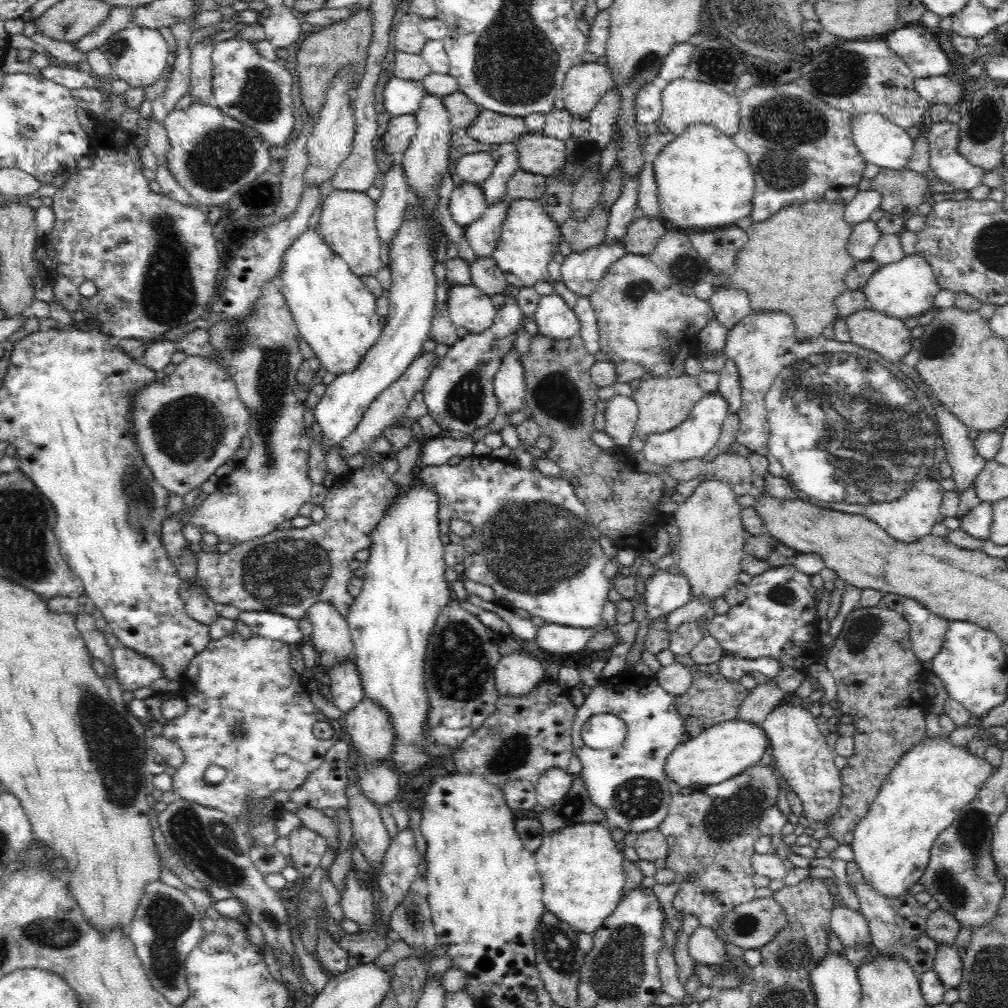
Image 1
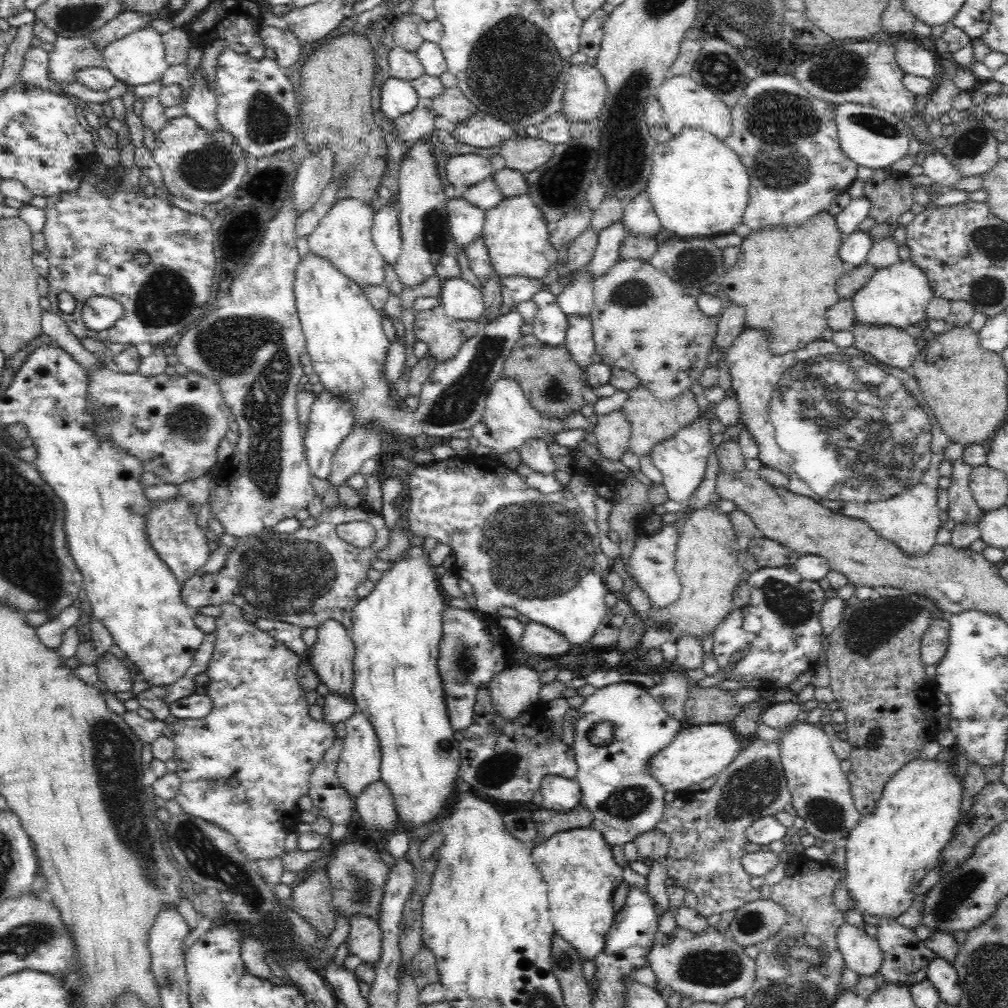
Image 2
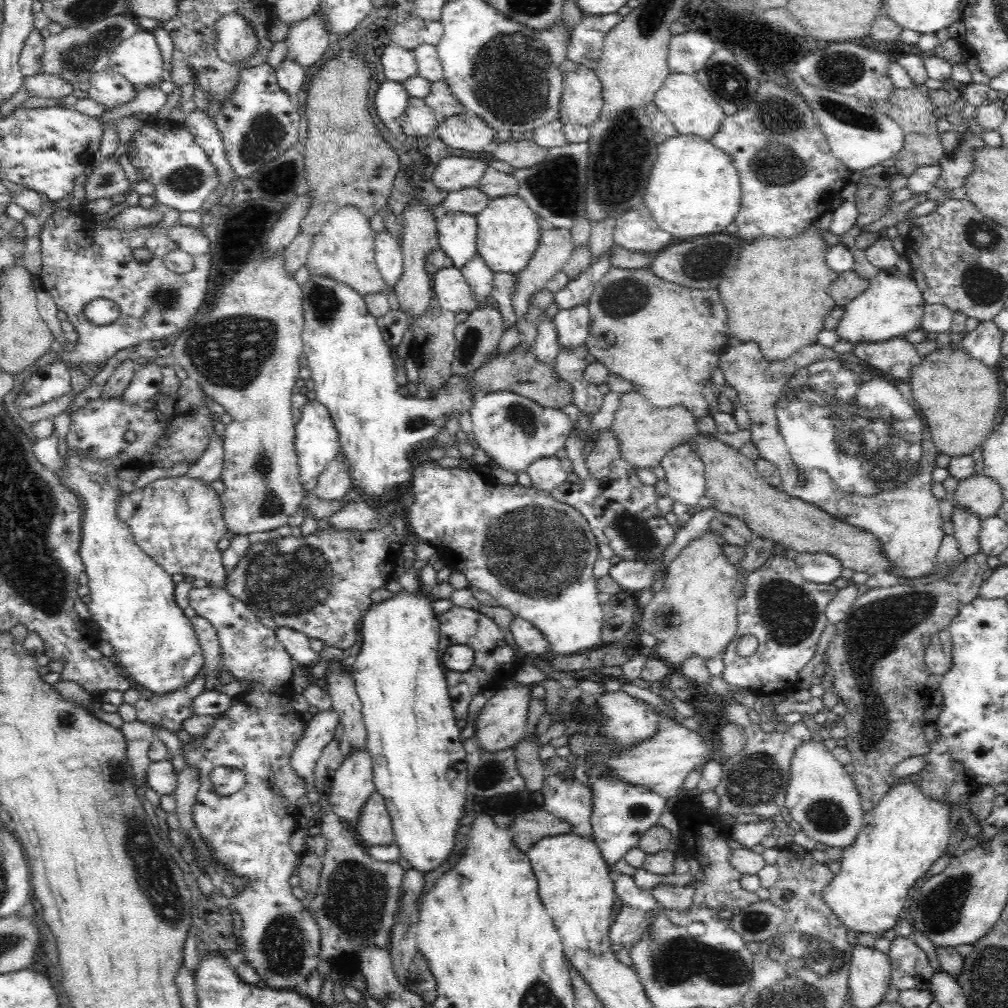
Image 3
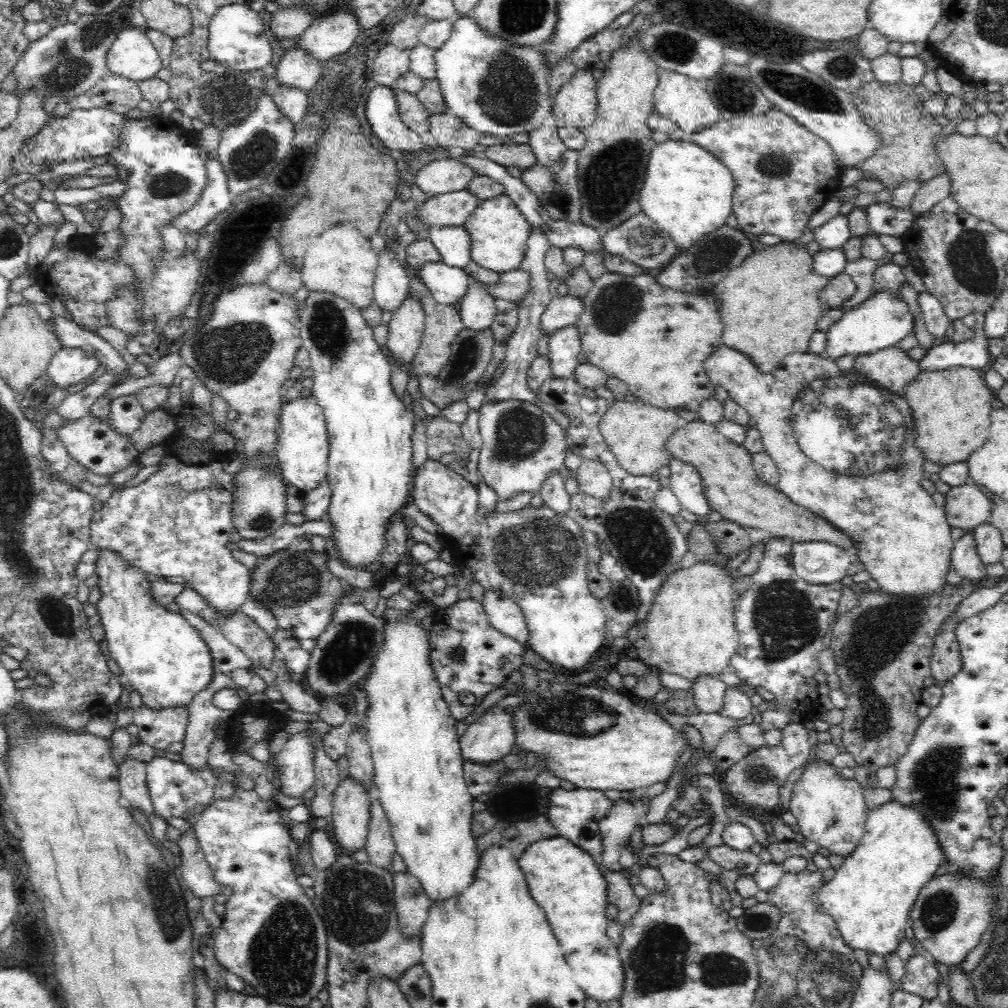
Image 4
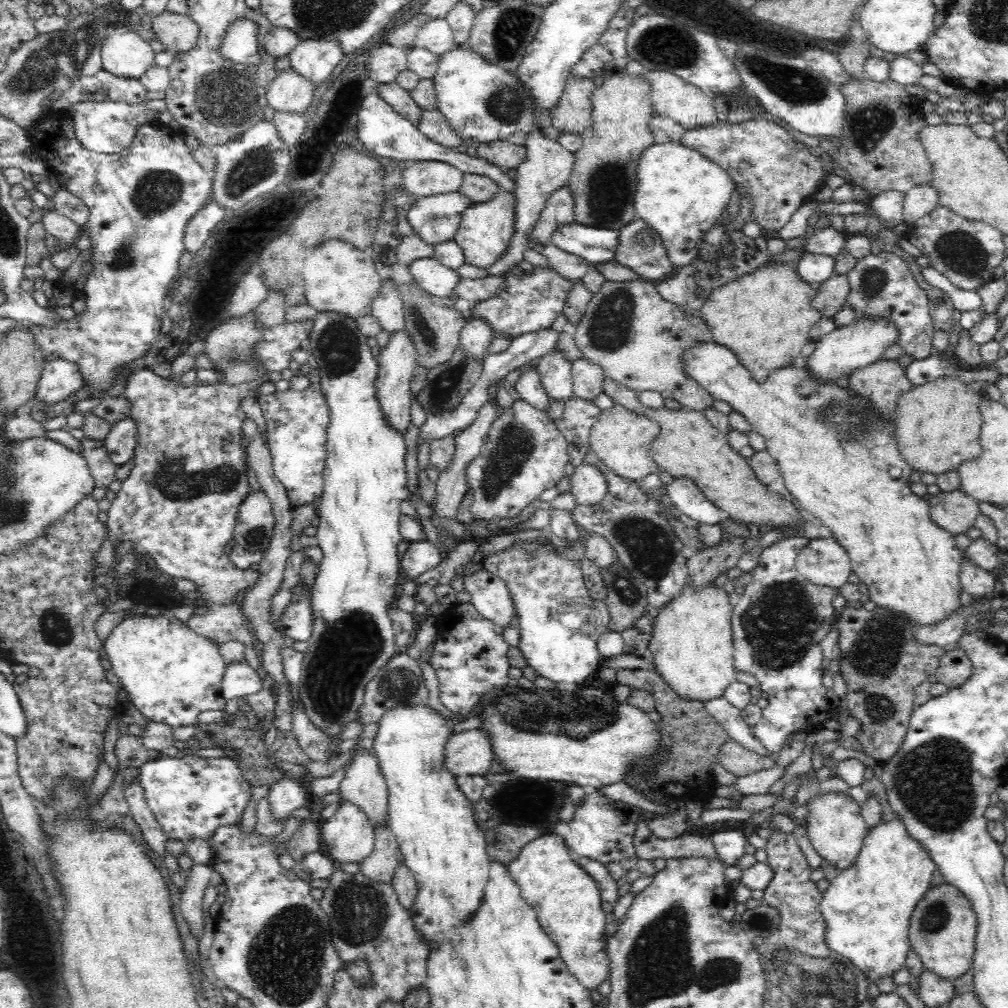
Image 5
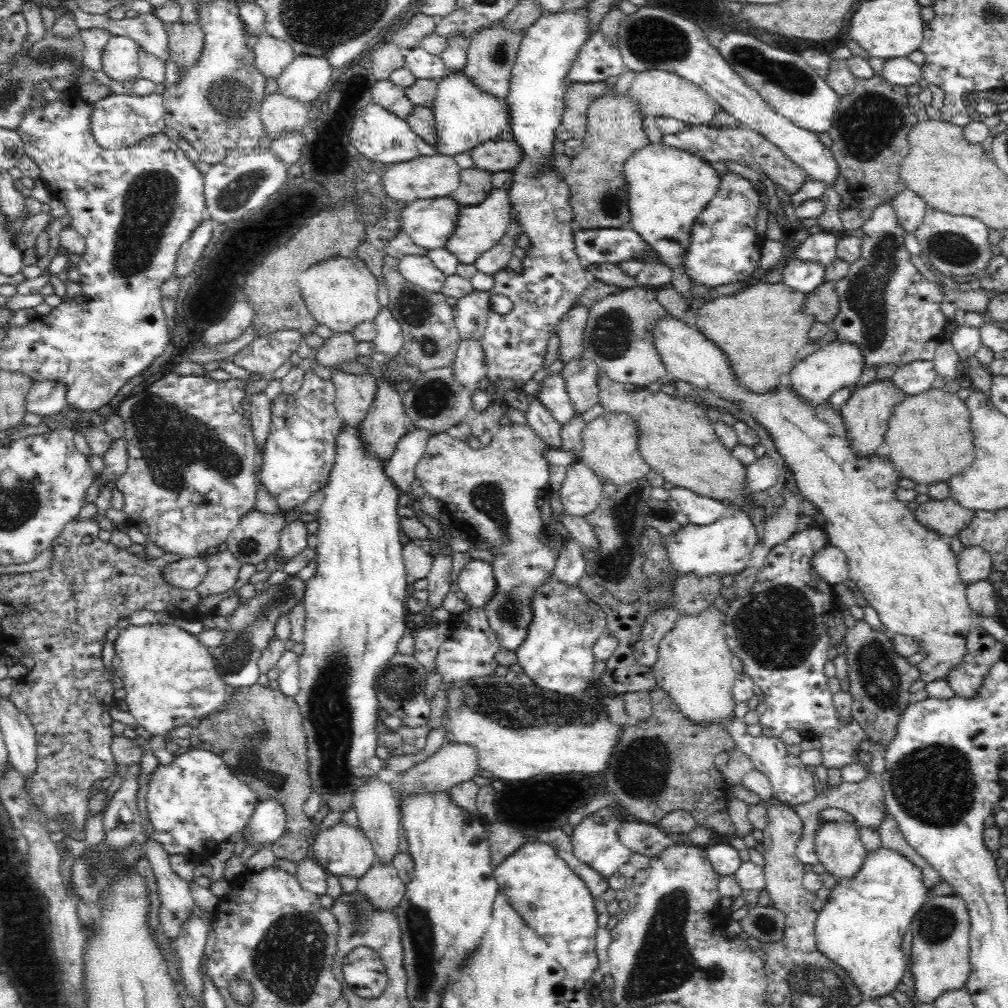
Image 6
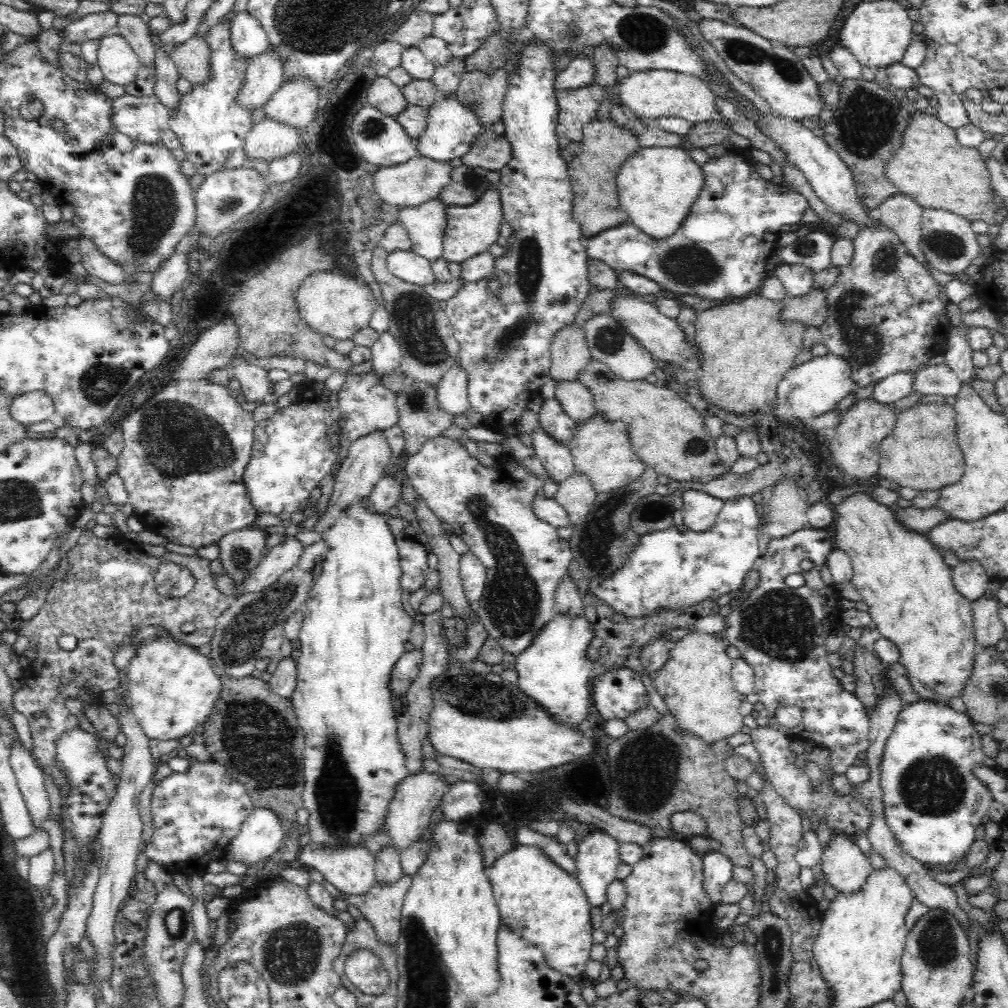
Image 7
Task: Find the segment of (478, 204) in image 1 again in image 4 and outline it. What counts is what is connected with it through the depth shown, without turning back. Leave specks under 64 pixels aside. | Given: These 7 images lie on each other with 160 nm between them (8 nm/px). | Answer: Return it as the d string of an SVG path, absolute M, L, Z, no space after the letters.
M463 224L431 227L428 238L438 249L446 265L464 270L472 262L471 239Z

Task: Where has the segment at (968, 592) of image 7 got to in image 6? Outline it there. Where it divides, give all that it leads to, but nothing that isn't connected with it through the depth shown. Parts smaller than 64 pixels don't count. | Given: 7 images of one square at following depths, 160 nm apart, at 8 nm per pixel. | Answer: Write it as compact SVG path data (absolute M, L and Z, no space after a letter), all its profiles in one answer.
M966 546L957 557L957 569L965 583L987 580L993 570L991 557L982 546Z

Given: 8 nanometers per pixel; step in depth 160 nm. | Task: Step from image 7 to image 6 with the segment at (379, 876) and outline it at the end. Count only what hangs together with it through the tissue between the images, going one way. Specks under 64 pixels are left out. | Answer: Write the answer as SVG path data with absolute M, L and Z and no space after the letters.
M368 778L366 785L356 788L352 794L352 807L357 813L359 828L371 840L378 860L390 862L396 856L400 831L400 808L397 795L385 781Z

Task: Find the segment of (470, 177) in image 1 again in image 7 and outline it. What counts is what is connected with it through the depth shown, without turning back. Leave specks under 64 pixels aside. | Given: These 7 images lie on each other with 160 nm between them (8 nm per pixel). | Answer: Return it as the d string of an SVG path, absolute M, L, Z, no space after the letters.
M421 156L392 167L380 167L374 176L374 189L378 197L388 205L401 209L419 206L420 204L438 199L442 190L452 184L452 168L450 162L437 162Z

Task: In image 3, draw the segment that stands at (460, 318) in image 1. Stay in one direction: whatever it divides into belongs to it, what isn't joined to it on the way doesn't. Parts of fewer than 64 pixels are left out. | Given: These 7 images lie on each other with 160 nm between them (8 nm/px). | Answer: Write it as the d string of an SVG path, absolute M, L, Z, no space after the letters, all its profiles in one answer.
M442 268L436 271L432 278L434 298L441 304L444 312L470 314L478 308L477 300L473 297L471 288L460 269Z

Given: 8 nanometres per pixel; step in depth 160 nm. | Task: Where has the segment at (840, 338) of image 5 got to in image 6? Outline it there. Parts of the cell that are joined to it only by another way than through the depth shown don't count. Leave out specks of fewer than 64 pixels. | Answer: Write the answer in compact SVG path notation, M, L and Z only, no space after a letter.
M836 338L823 346L819 346L816 352L804 360L797 361L789 372L789 384L795 393L804 399L804 402L816 407L820 406L821 403L828 402L830 396L839 388L857 382L865 368L865 360L861 356L861 350L851 342L841 342Z

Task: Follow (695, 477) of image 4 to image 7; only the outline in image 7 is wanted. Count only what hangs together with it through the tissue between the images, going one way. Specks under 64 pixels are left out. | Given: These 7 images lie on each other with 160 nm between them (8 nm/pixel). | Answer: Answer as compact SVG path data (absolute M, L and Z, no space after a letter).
M687 489L681 494L683 523L694 532L704 532L716 524L724 501L700 489Z

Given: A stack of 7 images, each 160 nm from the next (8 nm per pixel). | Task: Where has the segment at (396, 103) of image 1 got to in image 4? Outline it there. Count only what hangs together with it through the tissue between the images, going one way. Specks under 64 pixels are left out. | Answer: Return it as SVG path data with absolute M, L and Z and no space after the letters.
M382 85L374 88L366 102L366 118L372 132L384 146L404 152L406 155L418 156L427 150L428 144L424 144L420 136L410 130L407 124L402 123L394 90L391 86Z

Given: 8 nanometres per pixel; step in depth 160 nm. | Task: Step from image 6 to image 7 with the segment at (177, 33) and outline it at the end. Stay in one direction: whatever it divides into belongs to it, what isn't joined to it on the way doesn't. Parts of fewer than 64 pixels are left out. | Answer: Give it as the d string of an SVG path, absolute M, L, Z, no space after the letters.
M197 33L186 42L174 46L169 53L179 76L186 78L192 85L200 85L200 82L207 82L210 78L210 54L207 40Z

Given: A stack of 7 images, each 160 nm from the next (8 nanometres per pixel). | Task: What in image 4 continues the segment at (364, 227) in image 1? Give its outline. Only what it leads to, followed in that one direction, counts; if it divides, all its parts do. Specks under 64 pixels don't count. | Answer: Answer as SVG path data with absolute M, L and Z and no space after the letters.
M338 222L336 226L324 230L314 244L308 245L302 258L302 281L310 290L329 290L335 296L340 296L357 308L363 309L374 300L373 284L378 262L376 250L372 248L369 239L359 231L356 223Z

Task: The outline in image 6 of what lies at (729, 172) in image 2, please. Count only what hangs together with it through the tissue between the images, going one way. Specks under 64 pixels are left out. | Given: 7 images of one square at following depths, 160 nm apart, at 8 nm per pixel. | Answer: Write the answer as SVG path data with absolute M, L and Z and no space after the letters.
M649 142L644 149L638 150L631 158L628 158L628 162L624 164L624 178L628 183L630 226L640 235L640 239L650 244L657 251L660 259L670 267L672 272L670 284L682 296L688 296L690 281L688 281L688 277L684 273L684 265L682 265L682 258L686 254L685 248L689 243L687 236L689 230L692 230L692 223L696 222L696 217L704 212L704 207L708 206L713 198L716 198L716 194L720 190L720 177L716 175L716 170L711 164L698 156L668 146L664 142L659 144Z

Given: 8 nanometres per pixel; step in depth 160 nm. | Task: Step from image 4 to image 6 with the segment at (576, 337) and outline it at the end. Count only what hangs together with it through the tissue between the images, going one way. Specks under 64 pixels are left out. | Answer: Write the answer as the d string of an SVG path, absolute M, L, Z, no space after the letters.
M561 372L548 373L541 382L537 397L559 424L566 424L576 414Z

